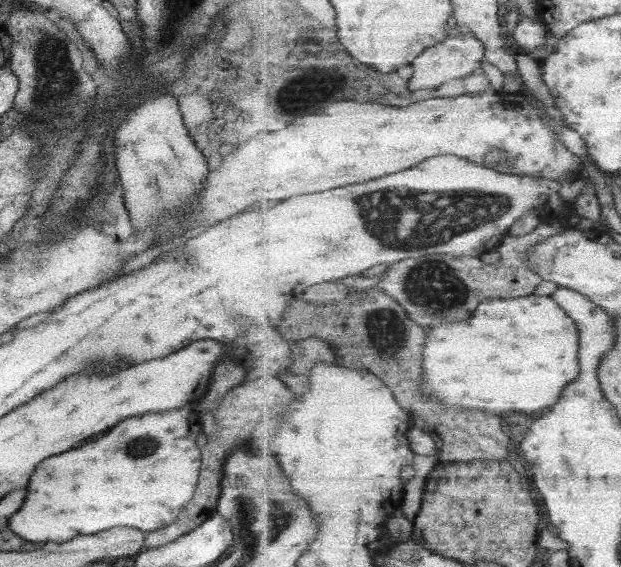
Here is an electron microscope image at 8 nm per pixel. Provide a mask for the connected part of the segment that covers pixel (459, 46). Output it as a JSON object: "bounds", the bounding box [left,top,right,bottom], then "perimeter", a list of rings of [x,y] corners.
{"bounds":[409,30,486,91],"perimeter":[[[457,30],[453,35],[449,35],[449,37],[434,45],[434,47],[428,47],[416,61],[410,64],[413,66],[414,71],[409,79],[409,87],[412,91],[438,89],[442,83],[446,83],[450,79],[468,77],[482,66],[485,55],[486,48],[482,40],[469,31]]]}

